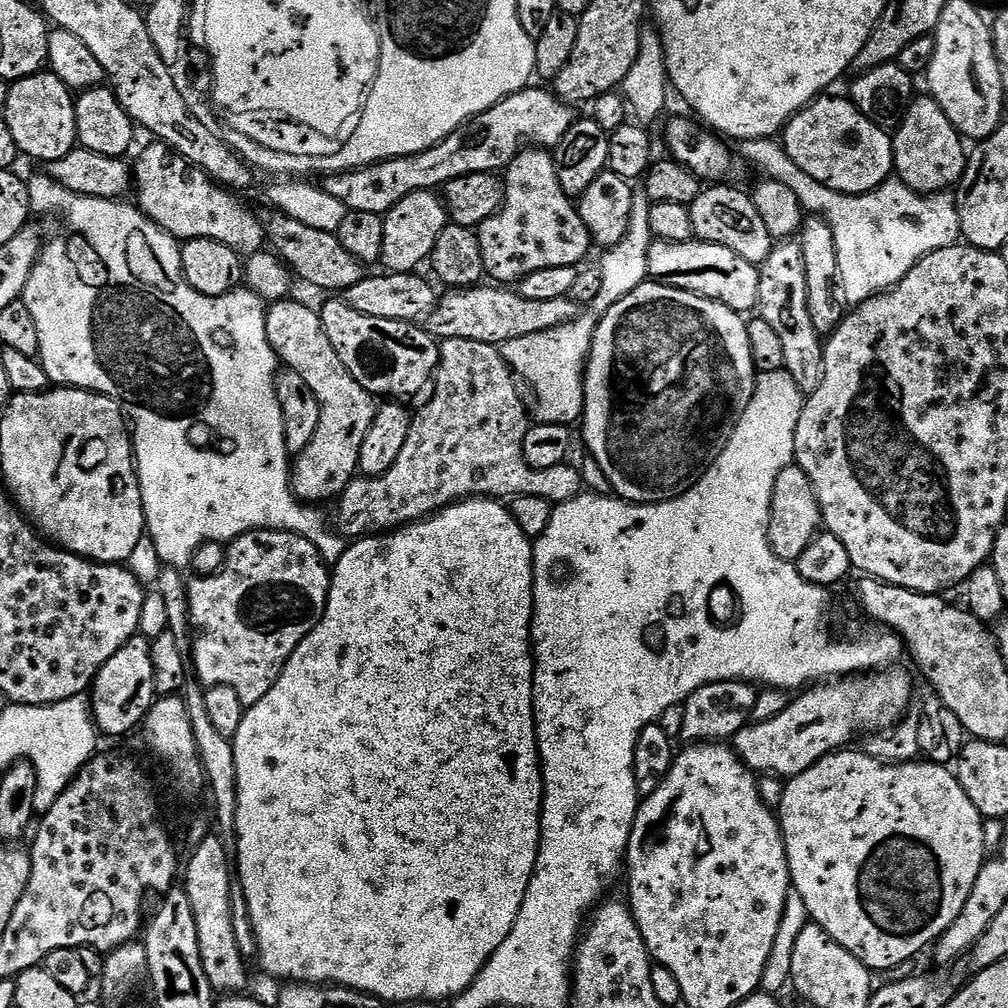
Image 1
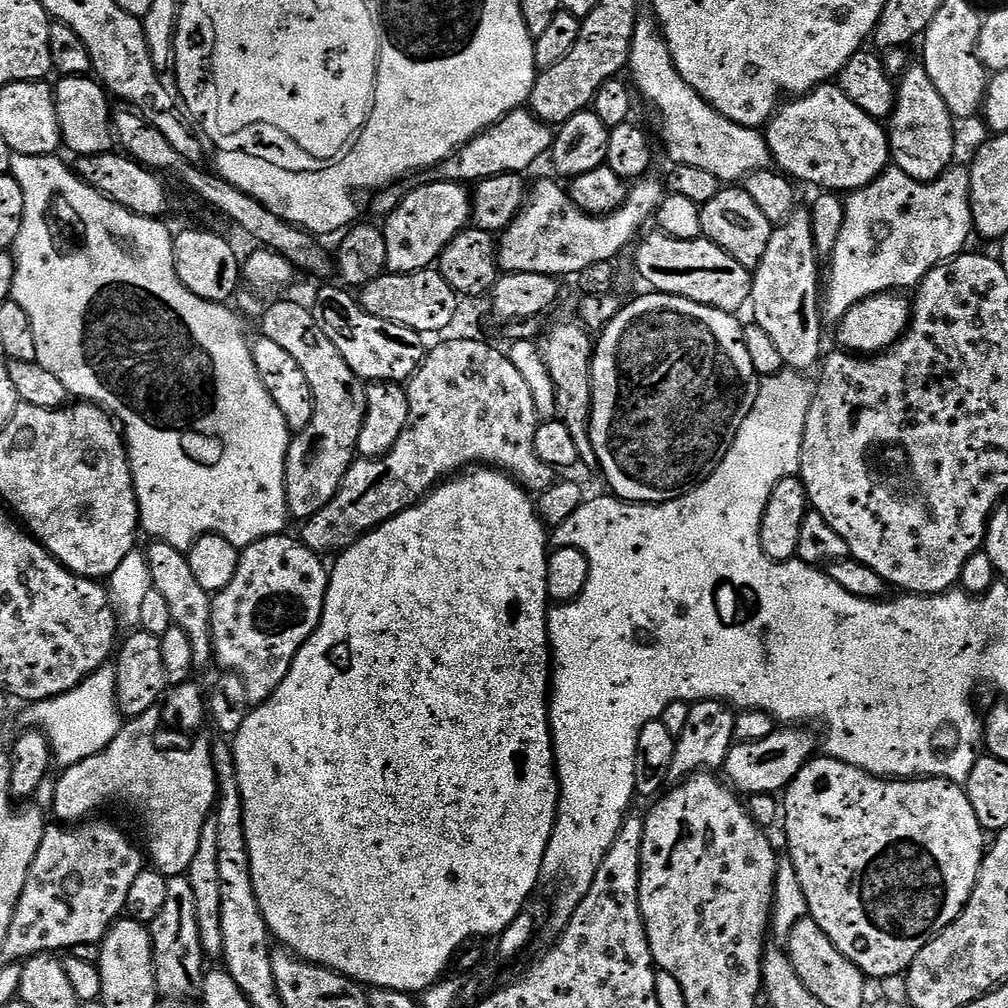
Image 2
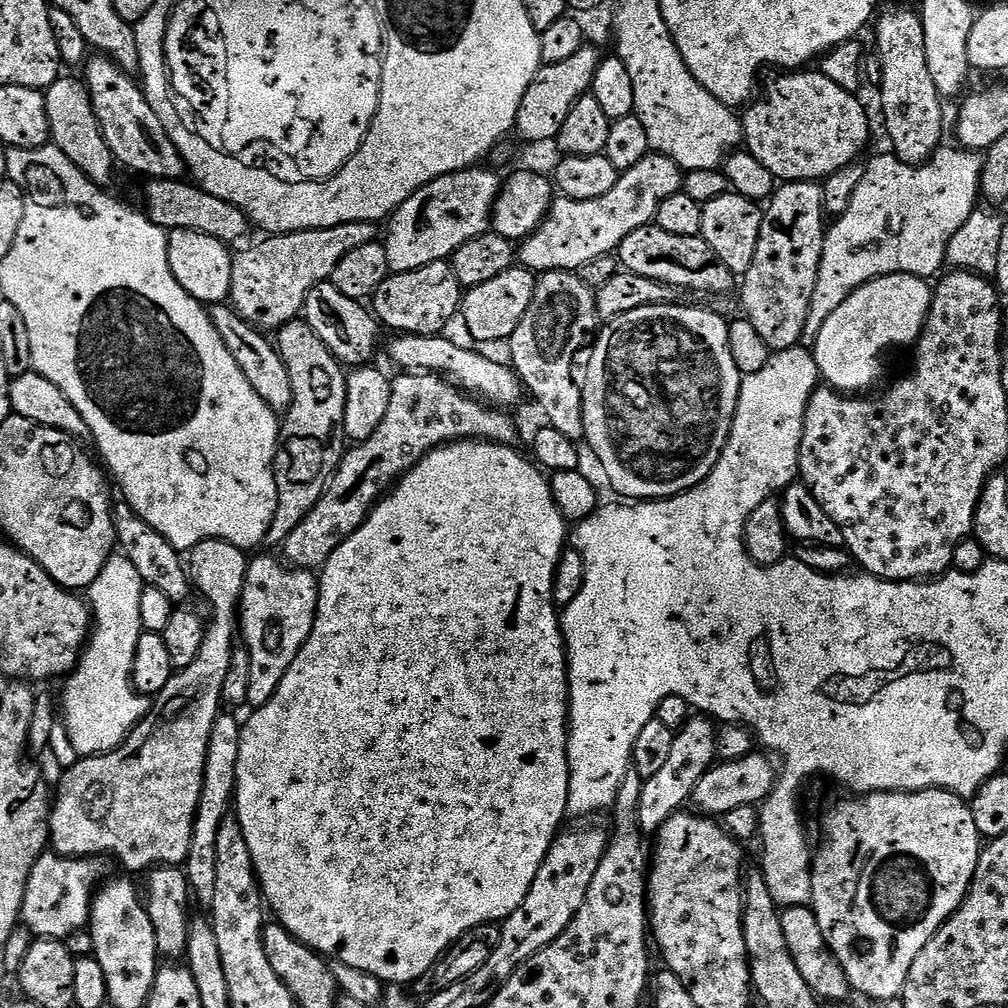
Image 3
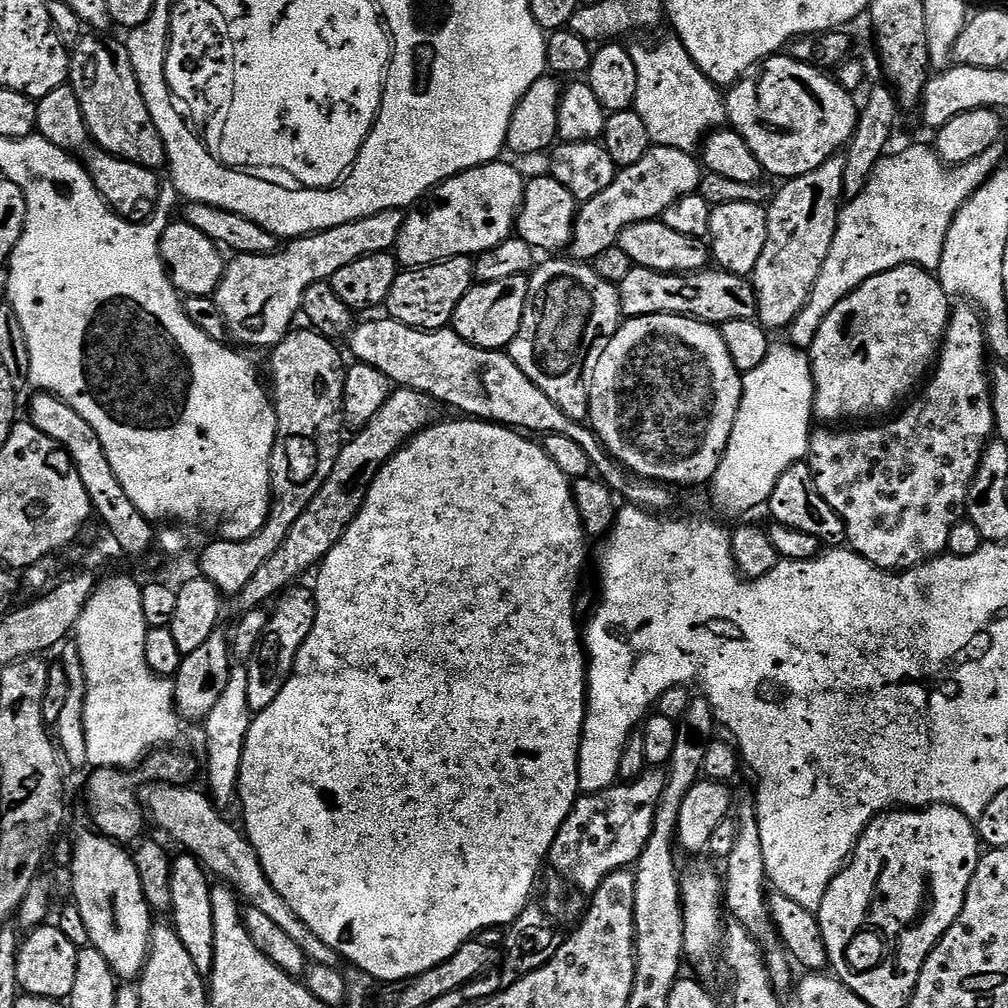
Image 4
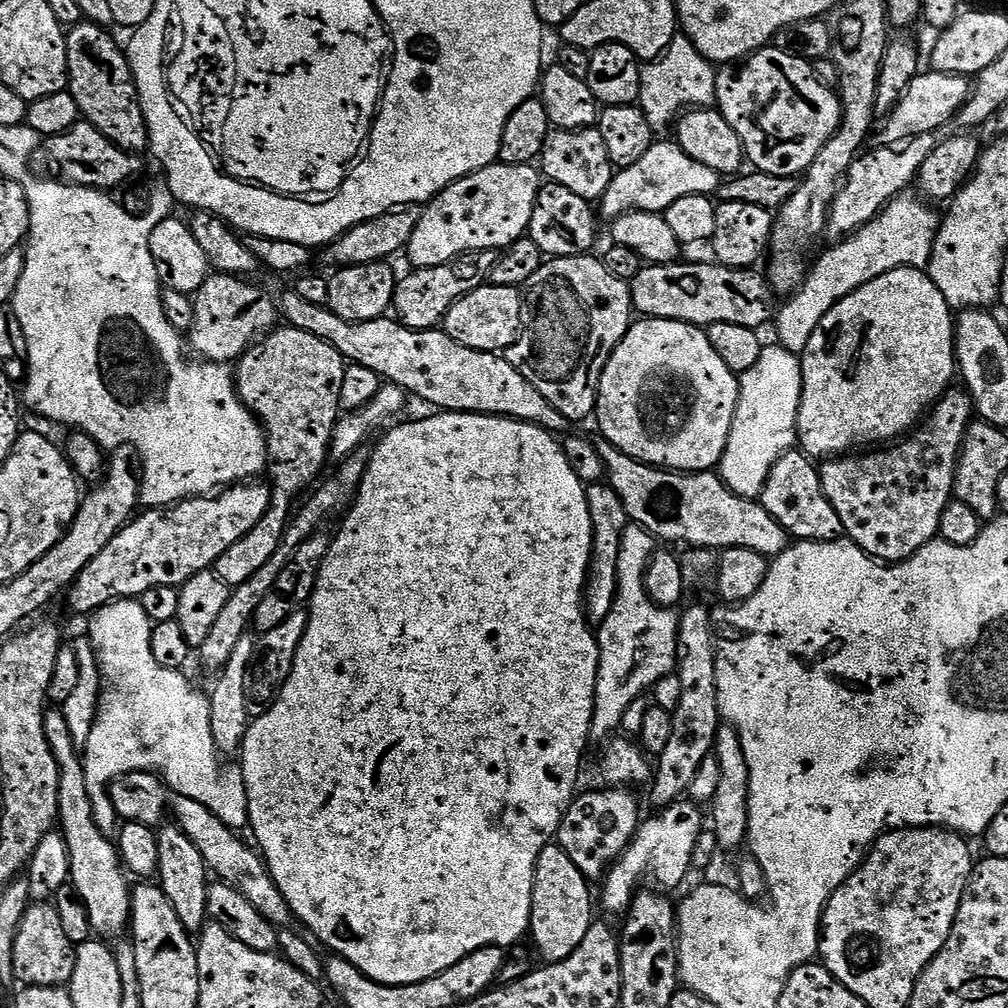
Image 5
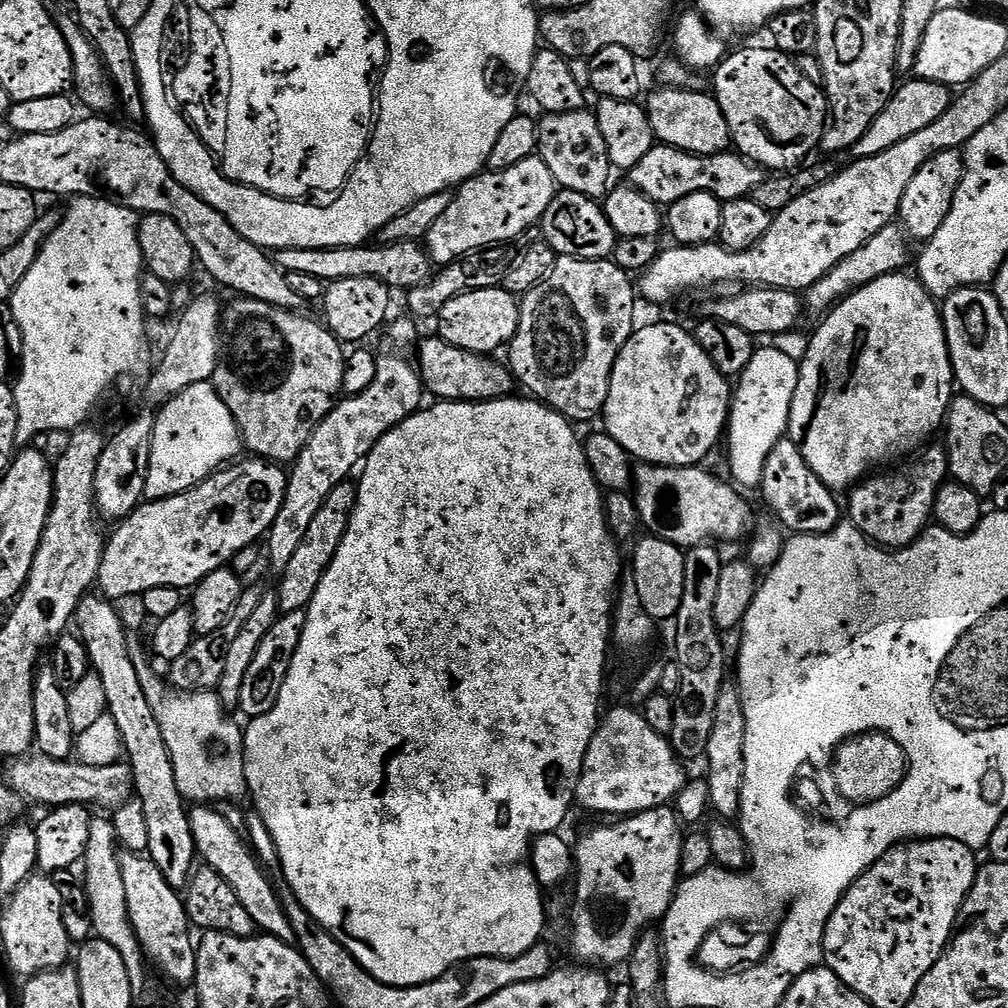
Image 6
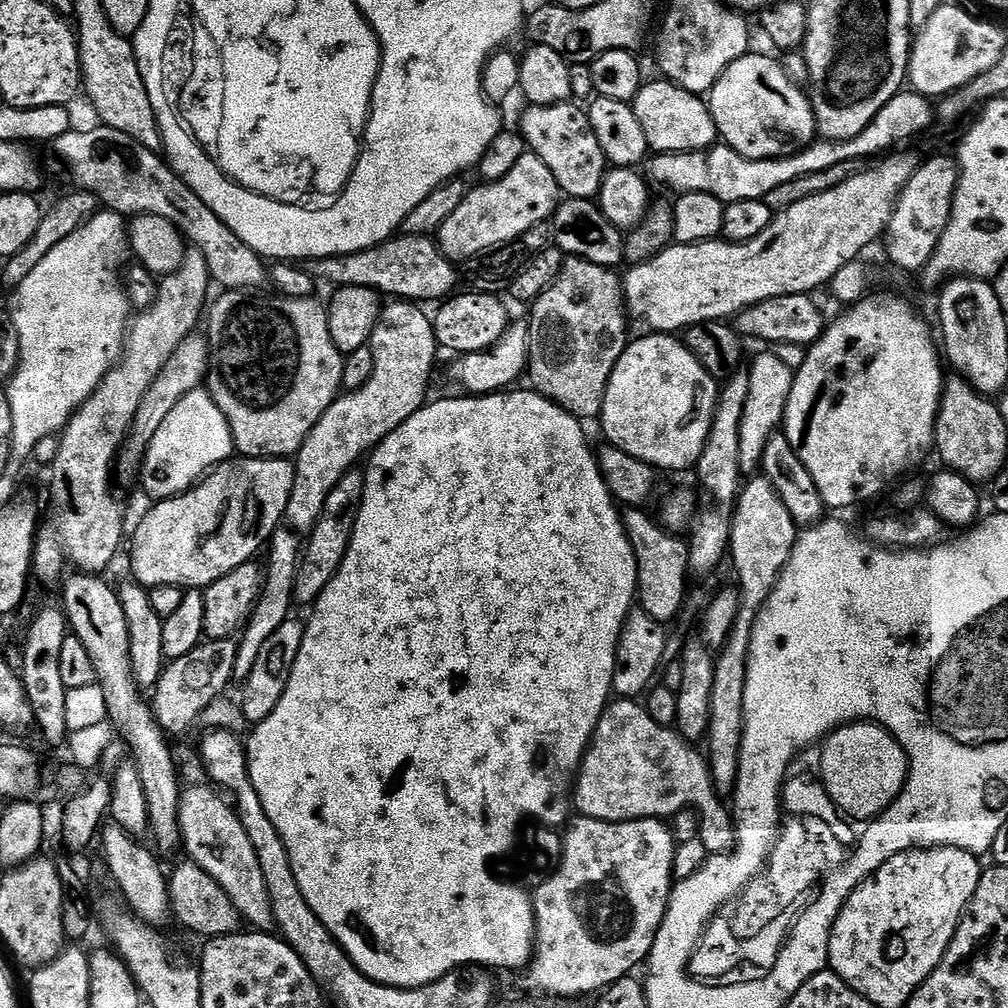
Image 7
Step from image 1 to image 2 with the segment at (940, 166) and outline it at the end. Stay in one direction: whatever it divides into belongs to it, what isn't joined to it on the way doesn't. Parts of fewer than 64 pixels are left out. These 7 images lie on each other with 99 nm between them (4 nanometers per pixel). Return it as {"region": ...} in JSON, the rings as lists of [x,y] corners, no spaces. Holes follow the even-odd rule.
{"region":[[[913,63],[896,84],[896,105],[886,121],[891,163],[910,178],[931,182],[953,167],[956,156],[954,117],[942,102],[942,94],[930,82],[923,63]]]}

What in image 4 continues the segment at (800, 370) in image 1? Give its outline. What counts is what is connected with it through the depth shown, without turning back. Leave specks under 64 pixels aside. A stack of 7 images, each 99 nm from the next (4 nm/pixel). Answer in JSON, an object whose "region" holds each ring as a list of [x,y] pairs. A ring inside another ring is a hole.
{"region":[[[843,154],[831,156],[818,170],[791,177],[773,195],[767,205],[766,246],[758,257],[758,266],[751,274],[752,289],[756,292],[756,314],[769,330],[787,330],[812,297],[814,282],[822,274],[826,254],[834,242],[846,178],[846,158]]]}

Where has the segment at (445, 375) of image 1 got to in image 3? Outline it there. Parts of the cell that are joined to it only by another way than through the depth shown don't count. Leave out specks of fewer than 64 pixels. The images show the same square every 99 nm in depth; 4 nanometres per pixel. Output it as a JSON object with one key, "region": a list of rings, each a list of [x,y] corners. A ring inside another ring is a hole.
{"region":[[[404,372],[400,377],[395,377],[392,380],[390,410],[386,410],[386,418],[382,418],[382,426],[378,426],[378,430],[374,430],[370,438],[359,441],[345,451],[318,506],[314,506],[314,510],[310,510],[310,514],[306,514],[303,522],[284,539],[283,559],[294,568],[323,569],[325,562],[332,559],[334,553],[339,552],[343,544],[347,544],[359,528],[364,527],[364,521],[369,519],[370,513],[385,499],[386,493],[396,481],[404,477],[407,472],[411,472],[412,467],[420,463],[420,459],[433,450],[455,445],[461,440],[488,440],[493,446],[515,445],[517,443],[516,424],[508,416],[511,415],[507,411],[497,410],[481,402],[477,397],[465,392],[453,381],[439,374]]]}

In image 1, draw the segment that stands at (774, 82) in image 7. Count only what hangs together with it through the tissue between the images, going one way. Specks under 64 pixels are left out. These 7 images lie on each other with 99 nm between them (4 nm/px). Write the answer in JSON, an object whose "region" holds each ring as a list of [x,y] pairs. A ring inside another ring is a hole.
{"region":[[[825,94],[796,113],[782,129],[782,147],[810,178],[835,192],[861,196],[893,175],[892,136],[860,113],[851,99]]]}

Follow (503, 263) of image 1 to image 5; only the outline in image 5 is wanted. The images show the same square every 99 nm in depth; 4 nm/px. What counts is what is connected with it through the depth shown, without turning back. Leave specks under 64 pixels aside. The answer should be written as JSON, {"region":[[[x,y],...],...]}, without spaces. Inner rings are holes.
{"region":[[[653,142],[650,150],[634,162],[634,166],[619,169],[613,175],[610,186],[604,191],[602,205],[602,216],[605,221],[617,220],[627,212],[663,212],[678,198],[686,198],[690,194],[699,196],[712,196],[722,183],[720,173],[710,170],[710,166],[702,166],[702,162],[694,162],[690,154],[686,154],[675,142],[660,144]]]}

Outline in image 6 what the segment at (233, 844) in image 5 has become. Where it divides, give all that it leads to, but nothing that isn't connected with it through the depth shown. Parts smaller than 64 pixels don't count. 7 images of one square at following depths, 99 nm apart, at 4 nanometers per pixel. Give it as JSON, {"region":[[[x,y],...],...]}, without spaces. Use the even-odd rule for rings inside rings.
{"region":[[[41,754],[21,756],[7,765],[8,785],[18,793],[21,800],[36,804],[48,804],[49,809],[64,804],[82,804],[115,810],[133,799],[136,787],[131,763],[117,762],[106,766],[86,766],[75,759],[55,760]]]}

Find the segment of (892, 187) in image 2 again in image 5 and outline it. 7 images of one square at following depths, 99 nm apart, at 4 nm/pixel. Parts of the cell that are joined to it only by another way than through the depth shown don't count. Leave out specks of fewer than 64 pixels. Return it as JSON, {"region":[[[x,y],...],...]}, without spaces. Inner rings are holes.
{"region":[[[908,195],[895,196],[870,223],[864,224],[851,236],[833,243],[836,245],[829,252],[822,253],[817,264],[815,261],[811,265],[804,285],[791,293],[785,299],[788,300],[785,304],[783,301],[774,317],[779,347],[803,354],[806,346],[810,346],[810,338],[814,338],[814,330],[818,330],[822,318],[826,318],[826,314],[830,314],[830,310],[834,310],[842,298],[890,270],[927,269],[936,241],[938,216],[927,208],[929,205],[919,195]]]}

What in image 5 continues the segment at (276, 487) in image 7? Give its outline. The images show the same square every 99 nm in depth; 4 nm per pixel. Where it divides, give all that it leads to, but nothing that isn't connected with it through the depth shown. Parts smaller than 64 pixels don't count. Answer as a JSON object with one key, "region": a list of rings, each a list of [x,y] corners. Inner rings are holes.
{"region":[[[241,482],[223,489],[211,498],[182,500],[167,508],[141,511],[113,538],[110,546],[106,546],[106,550],[102,550],[102,554],[98,554],[98,558],[94,558],[94,562],[90,562],[90,566],[82,570],[82,574],[78,574],[78,578],[66,592],[69,606],[76,612],[91,614],[115,600],[139,598],[143,592],[150,590],[150,586],[179,588],[187,580],[194,578],[194,574],[209,571],[216,560],[222,558],[222,554],[226,554],[226,550],[230,550],[230,546],[238,542],[238,538],[254,530],[254,526],[258,526],[260,519],[268,512],[272,489],[267,483],[256,483],[260,482]]]}

